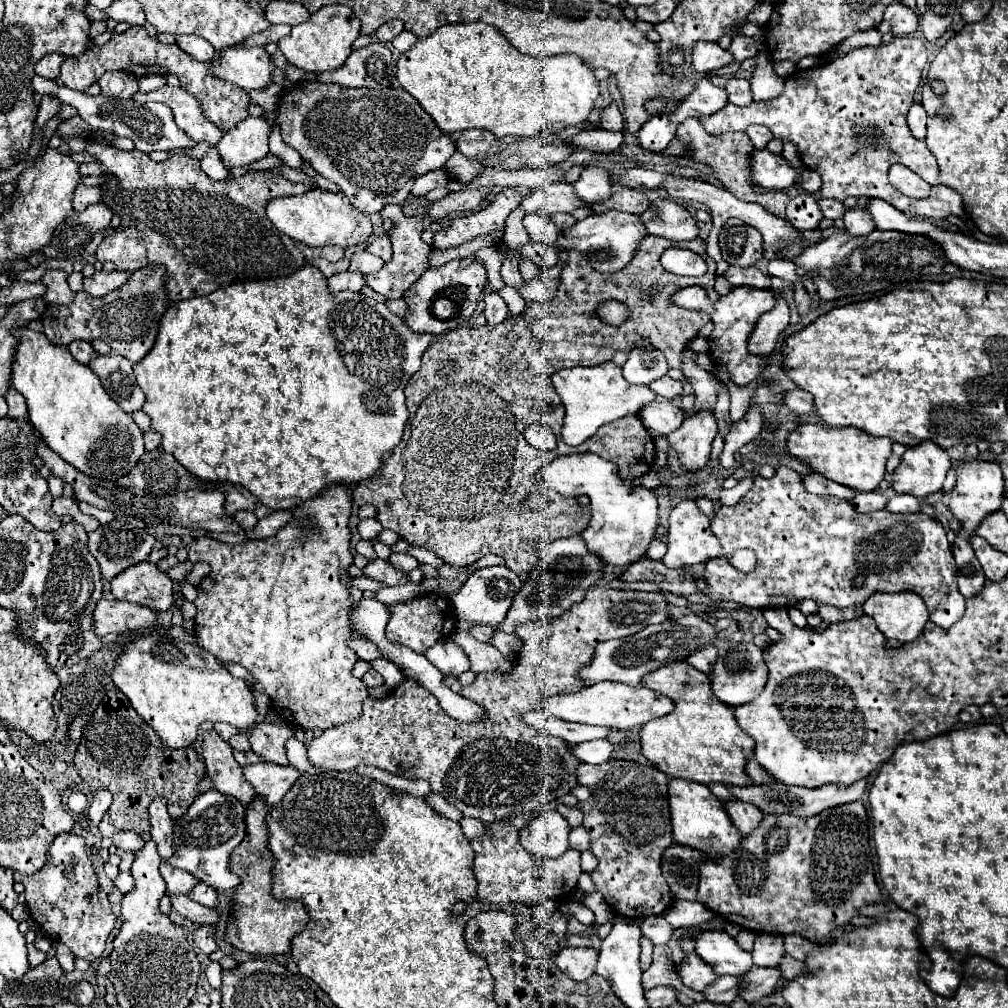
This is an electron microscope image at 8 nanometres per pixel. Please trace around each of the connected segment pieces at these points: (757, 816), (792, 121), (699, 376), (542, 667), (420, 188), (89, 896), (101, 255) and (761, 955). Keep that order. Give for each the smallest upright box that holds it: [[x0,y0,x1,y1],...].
[[726,800,764,834],[698,36,966,220],[682,350,722,414],[308,586,668,822],[412,170,448,196],[14,832,116,962],[64,138,344,300],[752,934,784,966]]

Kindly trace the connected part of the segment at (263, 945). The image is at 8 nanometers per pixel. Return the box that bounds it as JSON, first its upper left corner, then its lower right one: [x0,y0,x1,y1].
[226,798,308,956]

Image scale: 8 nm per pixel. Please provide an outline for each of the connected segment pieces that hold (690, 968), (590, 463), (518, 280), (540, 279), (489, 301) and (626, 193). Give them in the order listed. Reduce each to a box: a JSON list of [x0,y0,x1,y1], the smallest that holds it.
[[678,954,720,992],[538,452,658,566],[500,256,524,288],[518,260,566,304],[484,292,508,324],[590,188,650,214]]

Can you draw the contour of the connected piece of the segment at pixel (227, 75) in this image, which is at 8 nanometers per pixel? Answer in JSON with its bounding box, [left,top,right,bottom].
[210,42,272,90]

